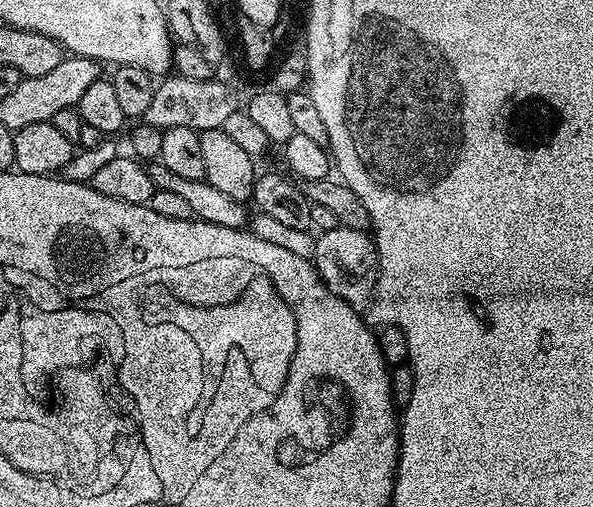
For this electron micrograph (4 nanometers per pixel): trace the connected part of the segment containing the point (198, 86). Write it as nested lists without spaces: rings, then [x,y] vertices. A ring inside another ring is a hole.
[[[171,75],[156,86],[155,96],[151,99],[150,108],[143,116],[143,121],[161,130],[190,128],[200,133],[207,129],[222,128],[231,113],[238,109],[236,93],[227,84],[219,82],[219,79],[196,81]]]

